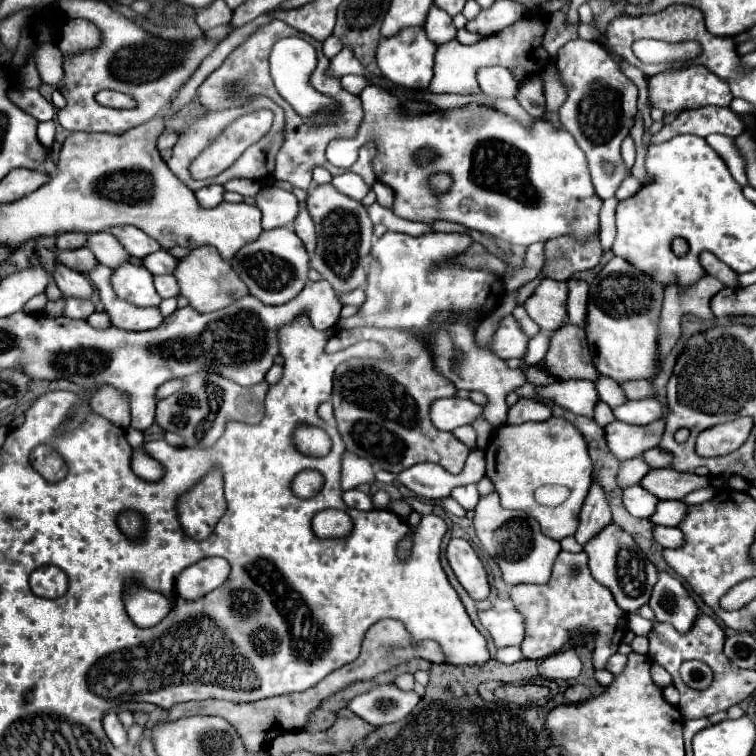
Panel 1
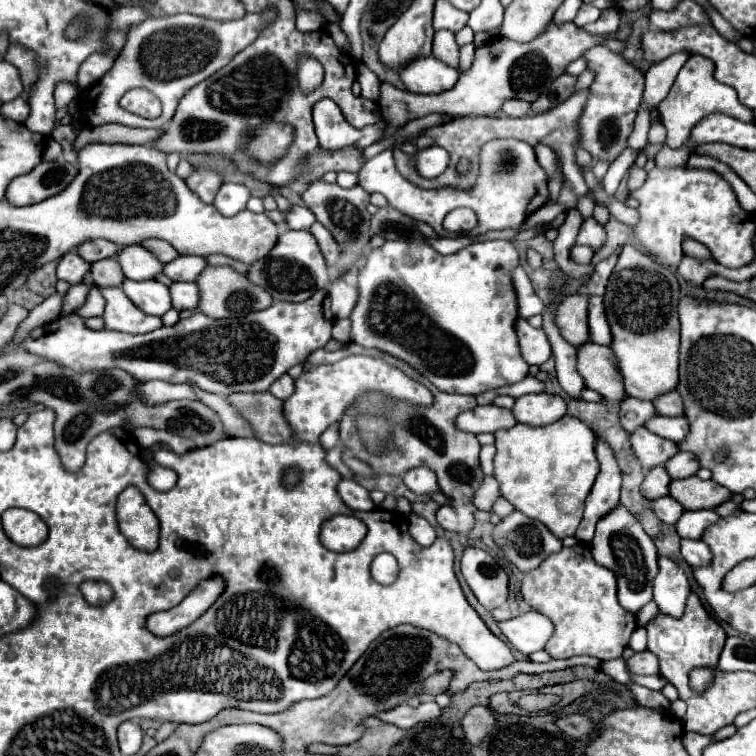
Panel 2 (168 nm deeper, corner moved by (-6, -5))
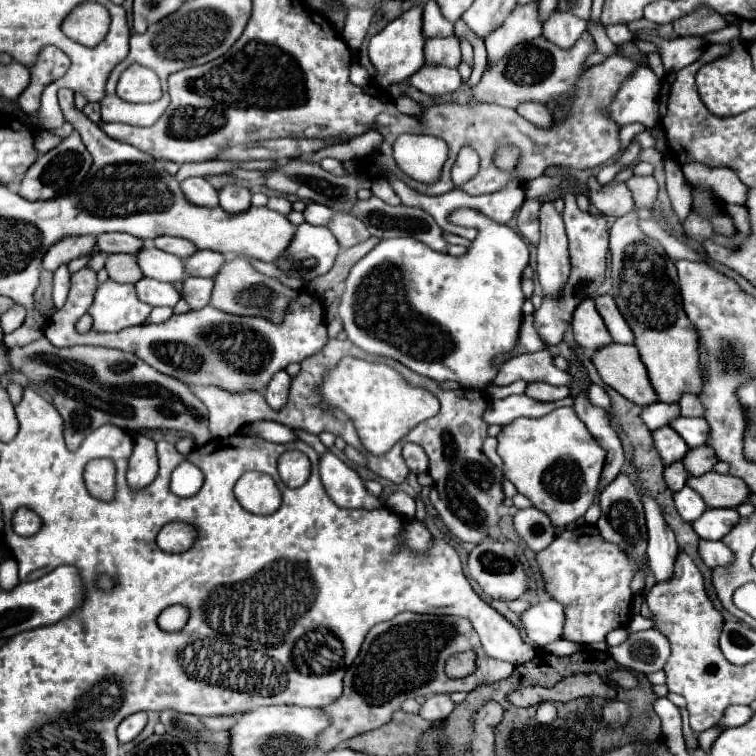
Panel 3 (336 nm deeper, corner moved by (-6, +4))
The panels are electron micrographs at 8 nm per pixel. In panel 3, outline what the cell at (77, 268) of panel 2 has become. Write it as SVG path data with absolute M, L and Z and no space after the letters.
M83 235L83 237L65 237L59 243L55 243L43 259L43 267L47 271L57 271L57 267L67 265L73 259L79 259L83 255L91 255L95 245L93 235Z

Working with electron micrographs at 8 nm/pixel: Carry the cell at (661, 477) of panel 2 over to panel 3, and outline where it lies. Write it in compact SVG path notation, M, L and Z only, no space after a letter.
M681 461L667 465L665 471L663 471L663 479L665 479L665 483L667 483L667 487L671 491L679 491L685 485L687 477L689 477L689 473L685 471L685 467L683 467Z

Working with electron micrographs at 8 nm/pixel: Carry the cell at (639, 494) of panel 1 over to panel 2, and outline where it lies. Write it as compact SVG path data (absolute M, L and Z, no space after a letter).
M663 496L659 500L653 500L653 508L659 514L659 520L663 520L665 524L675 524L681 514L685 512L685 508L671 496Z

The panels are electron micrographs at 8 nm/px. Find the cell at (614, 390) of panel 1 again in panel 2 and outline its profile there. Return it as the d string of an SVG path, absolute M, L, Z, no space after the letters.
M627 396L625 402L619 404L619 410L621 410L621 424L623 424L623 428L627 432L633 432L633 430L645 426L643 422L657 416L657 410L655 410L655 406L651 402L635 400L631 396Z

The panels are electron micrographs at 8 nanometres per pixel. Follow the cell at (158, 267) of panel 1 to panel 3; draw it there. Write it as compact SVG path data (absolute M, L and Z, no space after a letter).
M195 251L195 255L183 261L189 277L215 277L223 263L225 263L225 257L213 251Z

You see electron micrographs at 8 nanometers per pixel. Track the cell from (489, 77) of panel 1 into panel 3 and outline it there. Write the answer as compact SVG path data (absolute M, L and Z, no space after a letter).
M519 103L519 107L515 109L521 117L525 117L527 121L535 123L537 127L549 127L551 125L551 115L547 111L547 107L543 107L541 103Z

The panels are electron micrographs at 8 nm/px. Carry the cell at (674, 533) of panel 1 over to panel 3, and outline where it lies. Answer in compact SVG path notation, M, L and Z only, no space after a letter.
M701 539L699 541L699 557L707 567L719 567L719 565L729 565L731 563L731 551L725 543L711 543Z

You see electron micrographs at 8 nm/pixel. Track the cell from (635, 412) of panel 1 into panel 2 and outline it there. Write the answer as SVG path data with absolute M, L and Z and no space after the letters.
M655 416L653 420L647 422L647 428L655 432L661 438L667 438L675 444L683 442L683 438L689 434L689 422L679 416L679 418L667 418L667 416Z

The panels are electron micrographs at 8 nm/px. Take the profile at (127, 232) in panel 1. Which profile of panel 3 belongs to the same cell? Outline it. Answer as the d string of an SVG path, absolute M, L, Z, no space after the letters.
M157 237L157 239L153 239L153 245L157 247L157 249L163 249L163 251L167 251L167 253L173 253L173 255L179 255L181 259L185 259L187 255L191 255L191 253L195 253L195 245L191 243L191 241L187 241L187 239L181 239L181 237Z

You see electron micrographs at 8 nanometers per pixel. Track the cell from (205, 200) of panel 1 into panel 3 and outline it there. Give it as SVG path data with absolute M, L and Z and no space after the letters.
M225 185L219 191L219 205L227 213L241 213L251 207L251 193L247 187L241 185Z

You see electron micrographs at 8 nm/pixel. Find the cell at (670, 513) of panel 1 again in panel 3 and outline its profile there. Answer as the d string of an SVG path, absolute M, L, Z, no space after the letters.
M707 509L699 519L691 523L691 527L701 539L719 541L723 535L729 533L737 519L739 513L735 509Z

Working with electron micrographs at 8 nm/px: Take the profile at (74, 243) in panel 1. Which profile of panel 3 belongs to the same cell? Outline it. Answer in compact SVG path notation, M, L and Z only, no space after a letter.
M103 233L97 237L99 251L109 253L137 253L143 247L143 241L129 233Z

